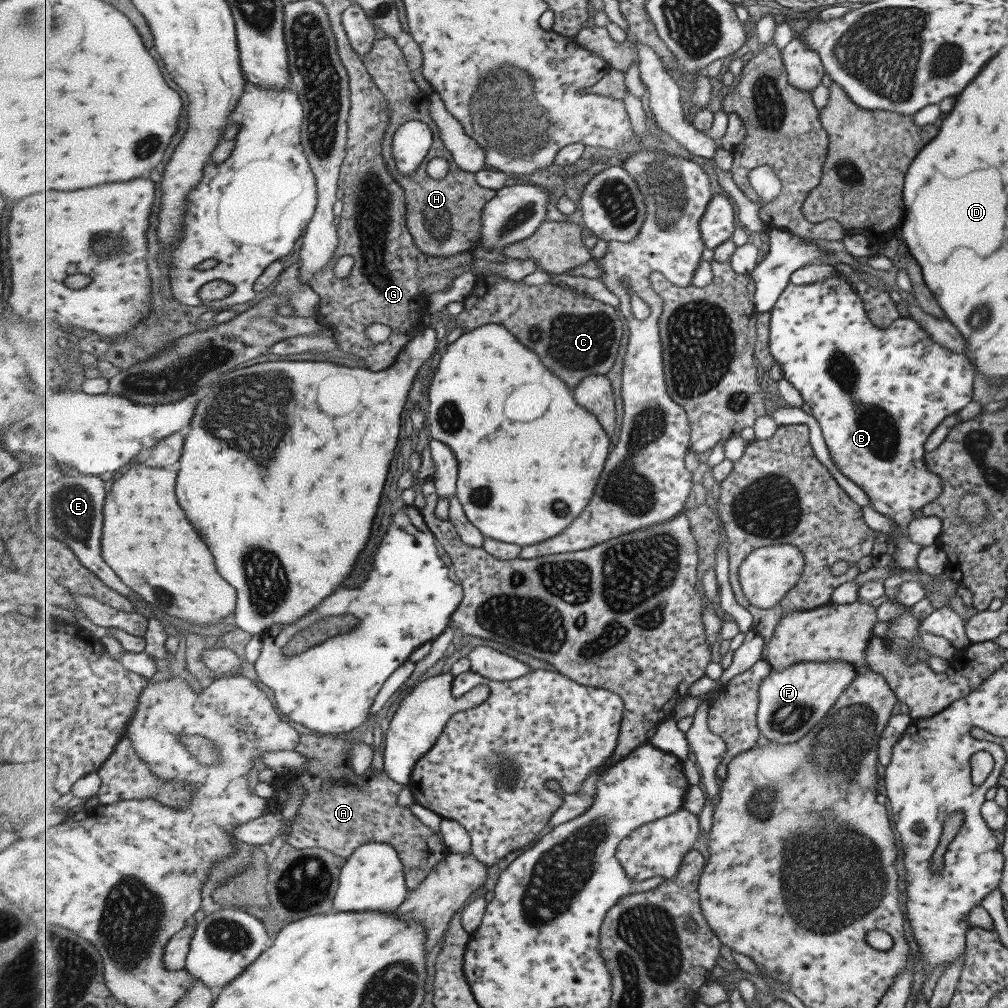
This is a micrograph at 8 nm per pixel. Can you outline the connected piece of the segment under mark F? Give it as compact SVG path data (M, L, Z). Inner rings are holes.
M803 661L783 670L772 669L760 686L759 731L770 742L791 744L818 725L838 697L856 678L854 666L843 661Z

